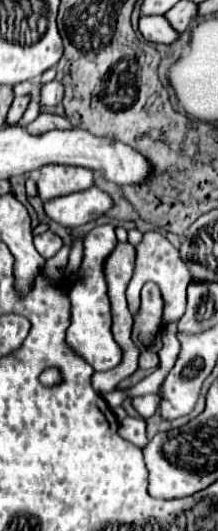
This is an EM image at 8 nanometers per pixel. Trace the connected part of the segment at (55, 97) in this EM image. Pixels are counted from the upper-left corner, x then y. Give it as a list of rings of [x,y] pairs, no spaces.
[[[50,81],[42,85],[42,105],[54,107],[62,101],[62,97],[64,97],[64,85],[60,81]]]

